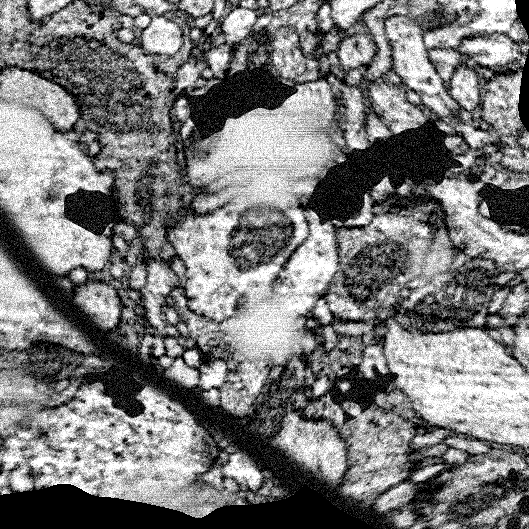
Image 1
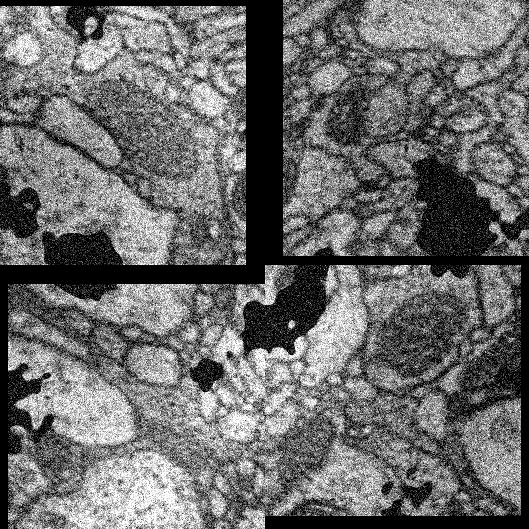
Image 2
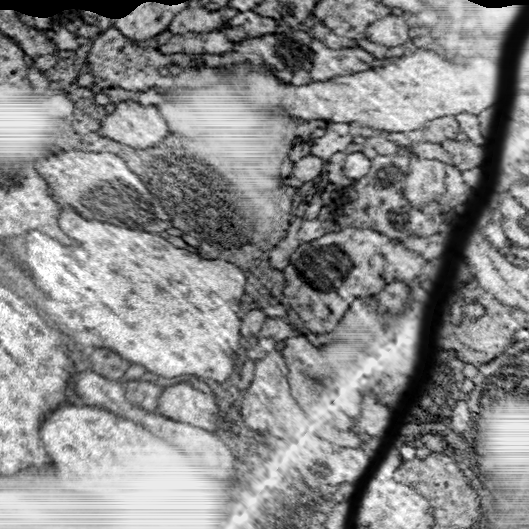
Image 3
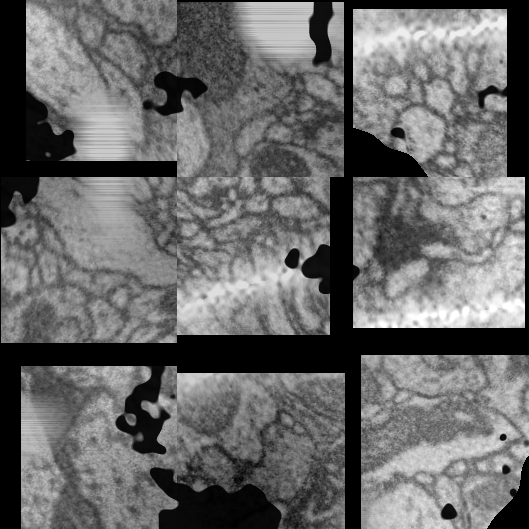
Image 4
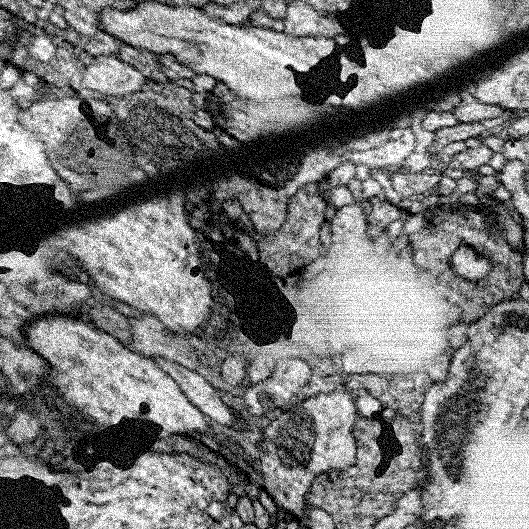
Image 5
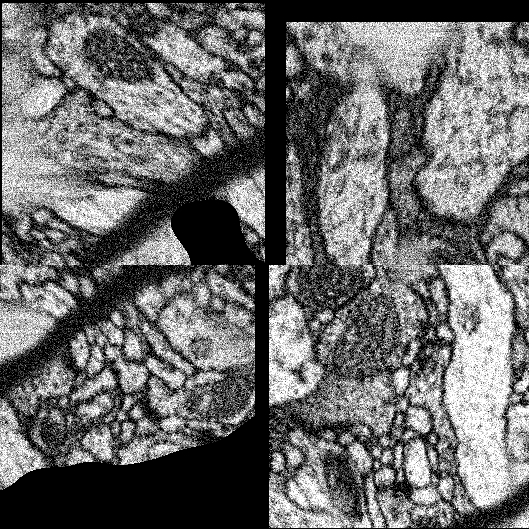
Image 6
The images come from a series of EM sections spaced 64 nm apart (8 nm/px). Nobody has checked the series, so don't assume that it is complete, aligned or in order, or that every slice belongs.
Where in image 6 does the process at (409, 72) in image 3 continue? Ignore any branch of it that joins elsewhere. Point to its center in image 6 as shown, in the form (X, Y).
(476, 381)

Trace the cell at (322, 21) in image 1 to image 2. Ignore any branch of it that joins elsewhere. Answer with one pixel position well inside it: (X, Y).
(438, 97)

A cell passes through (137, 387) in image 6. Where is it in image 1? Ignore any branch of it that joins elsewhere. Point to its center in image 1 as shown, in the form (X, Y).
(464, 90)

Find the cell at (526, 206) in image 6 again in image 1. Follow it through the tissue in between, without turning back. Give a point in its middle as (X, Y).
(161, 278)

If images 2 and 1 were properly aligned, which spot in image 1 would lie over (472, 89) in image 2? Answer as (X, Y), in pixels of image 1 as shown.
(360, 13)

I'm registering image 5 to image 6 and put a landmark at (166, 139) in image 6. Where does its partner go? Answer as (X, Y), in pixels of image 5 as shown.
(364, 446)

